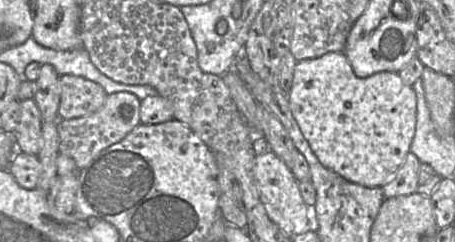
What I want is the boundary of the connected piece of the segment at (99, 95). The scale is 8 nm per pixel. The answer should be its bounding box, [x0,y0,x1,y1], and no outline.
[59,75,107,120]

